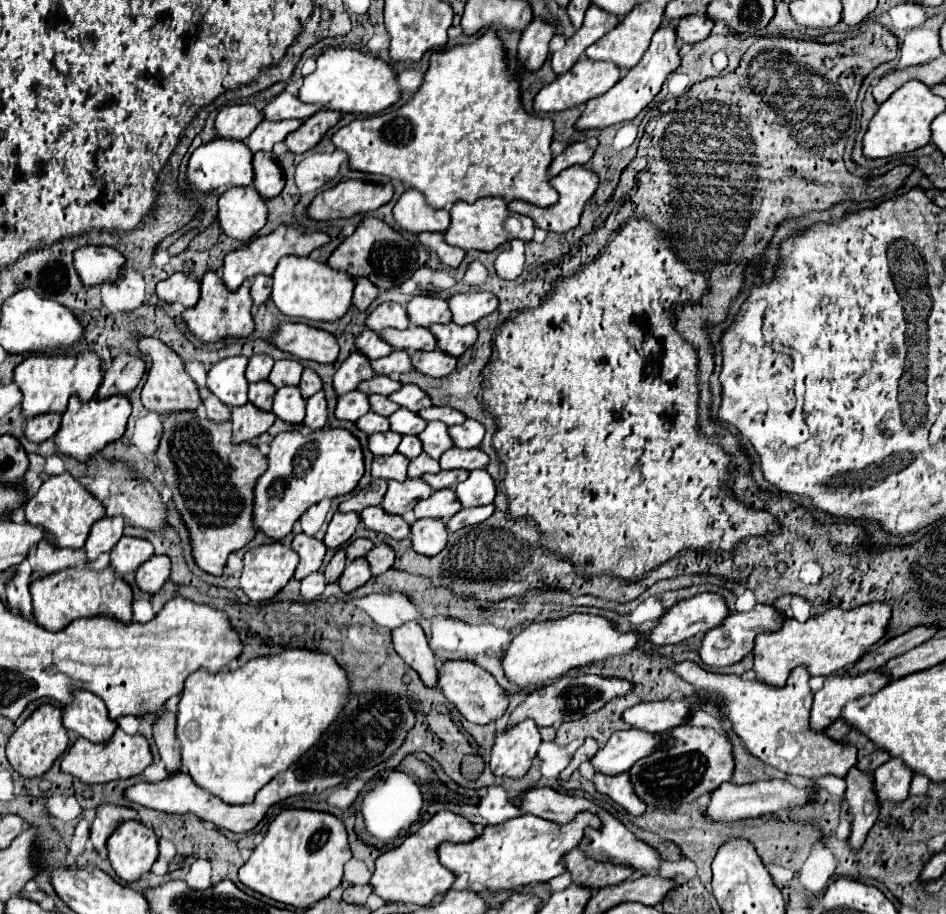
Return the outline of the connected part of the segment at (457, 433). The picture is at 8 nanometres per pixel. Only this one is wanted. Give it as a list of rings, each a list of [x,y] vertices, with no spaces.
[[[468,418],[464,424],[450,426],[448,432],[452,434],[454,446],[458,446],[458,448],[480,446],[480,442],[484,438],[484,426],[478,420],[474,420],[474,418]]]

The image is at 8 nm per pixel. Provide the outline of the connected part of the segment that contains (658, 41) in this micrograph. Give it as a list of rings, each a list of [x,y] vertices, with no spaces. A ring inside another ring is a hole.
[[[660,26],[656,34],[652,36],[650,48],[642,56],[642,60],[636,64],[636,68],[628,70],[626,76],[622,76],[606,94],[596,96],[584,104],[584,112],[576,122],[576,130],[590,130],[590,128],[608,128],[612,124],[630,122],[640,110],[644,110],[660,92],[666,76],[676,70],[680,64],[678,48],[676,48],[676,32],[674,26]]]

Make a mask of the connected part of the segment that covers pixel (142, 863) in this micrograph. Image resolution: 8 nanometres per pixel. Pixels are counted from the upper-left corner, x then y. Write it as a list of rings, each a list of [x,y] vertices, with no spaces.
[[[138,820],[122,822],[108,838],[108,858],[118,878],[126,882],[138,880],[150,872],[158,858],[158,836]]]

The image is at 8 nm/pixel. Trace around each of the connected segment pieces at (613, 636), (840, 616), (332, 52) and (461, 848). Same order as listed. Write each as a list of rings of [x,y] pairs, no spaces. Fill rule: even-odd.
[[[570,614],[560,620],[546,620],[546,622],[532,622],[528,628],[520,630],[510,642],[510,646],[502,654],[502,668],[508,682],[516,690],[524,690],[526,694],[544,686],[548,680],[556,680],[568,674],[572,668],[582,668],[592,662],[604,662],[606,658],[632,654],[638,648],[642,632],[630,630],[622,632],[618,626],[594,614]]]
[[[882,602],[864,604],[852,610],[832,608],[820,616],[798,622],[794,618],[786,620],[780,632],[756,636],[754,646],[754,674],[760,682],[770,686],[784,686],[788,674],[796,666],[804,666],[812,676],[834,674],[846,666],[852,666],[874,642],[884,636],[884,626],[888,624],[888,606]]]
[[[330,48],[318,56],[316,70],[304,76],[304,84],[298,90],[298,98],[308,104],[320,104],[326,110],[340,108],[338,112],[378,114],[400,98],[400,90],[396,76],[384,60],[362,54],[352,48]]]
[[[580,812],[572,822],[556,824],[538,816],[524,814],[496,826],[486,826],[482,834],[470,842],[442,842],[436,852],[440,864],[446,866],[450,872],[454,872],[456,876],[468,874],[468,884],[472,890],[514,890],[526,884],[548,882],[550,878],[562,874],[566,870],[562,856],[578,846],[586,826],[596,828],[600,826],[600,820],[590,812]]]

